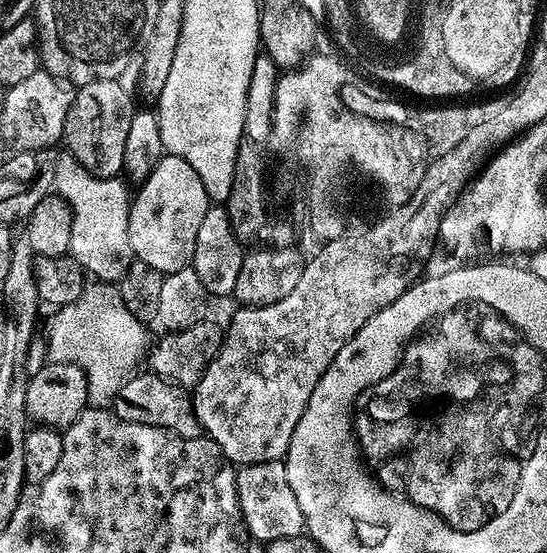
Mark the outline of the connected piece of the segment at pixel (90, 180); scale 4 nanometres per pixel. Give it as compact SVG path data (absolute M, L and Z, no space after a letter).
M70 153L55 159L54 190L75 213L83 211L83 219L75 217L72 221L70 254L82 263L84 272L91 274L92 271L97 278L111 283L111 287L107 283L95 283L92 287L90 284L84 288L81 299L54 312L46 336L49 359L53 363L76 363L81 367L87 375L90 398L99 405L114 400L121 385L140 370L139 362L142 359L144 362L149 351L148 324L137 321L137 317L129 313L115 286L133 262L129 239L133 195L127 192L126 186L122 178L102 179L89 173Z

